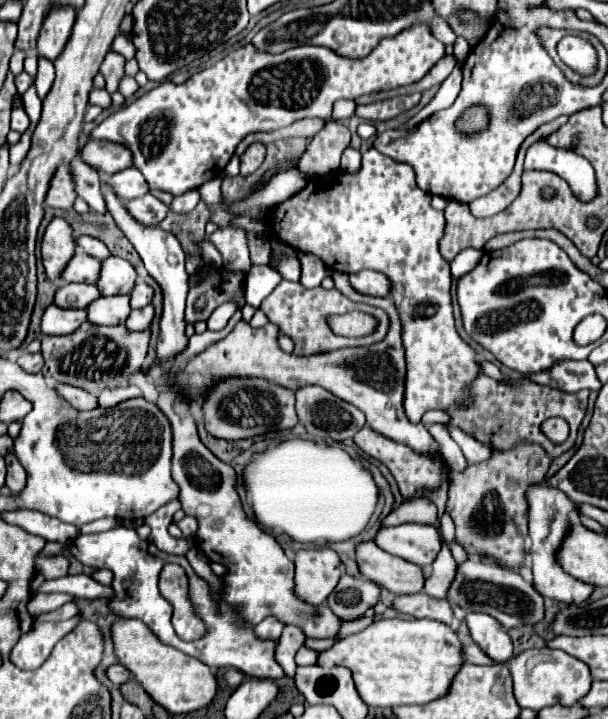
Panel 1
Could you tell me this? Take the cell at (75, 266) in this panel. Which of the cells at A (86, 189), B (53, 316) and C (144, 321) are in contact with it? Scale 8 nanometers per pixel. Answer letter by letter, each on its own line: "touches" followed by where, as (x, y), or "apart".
A: apart
B: apart
C: apart

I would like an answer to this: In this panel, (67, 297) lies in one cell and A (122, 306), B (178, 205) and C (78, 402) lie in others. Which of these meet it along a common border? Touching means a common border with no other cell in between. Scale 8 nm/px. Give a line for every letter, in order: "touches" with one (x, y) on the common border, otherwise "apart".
A: touches (92, 301)
B: apart
C: apart

